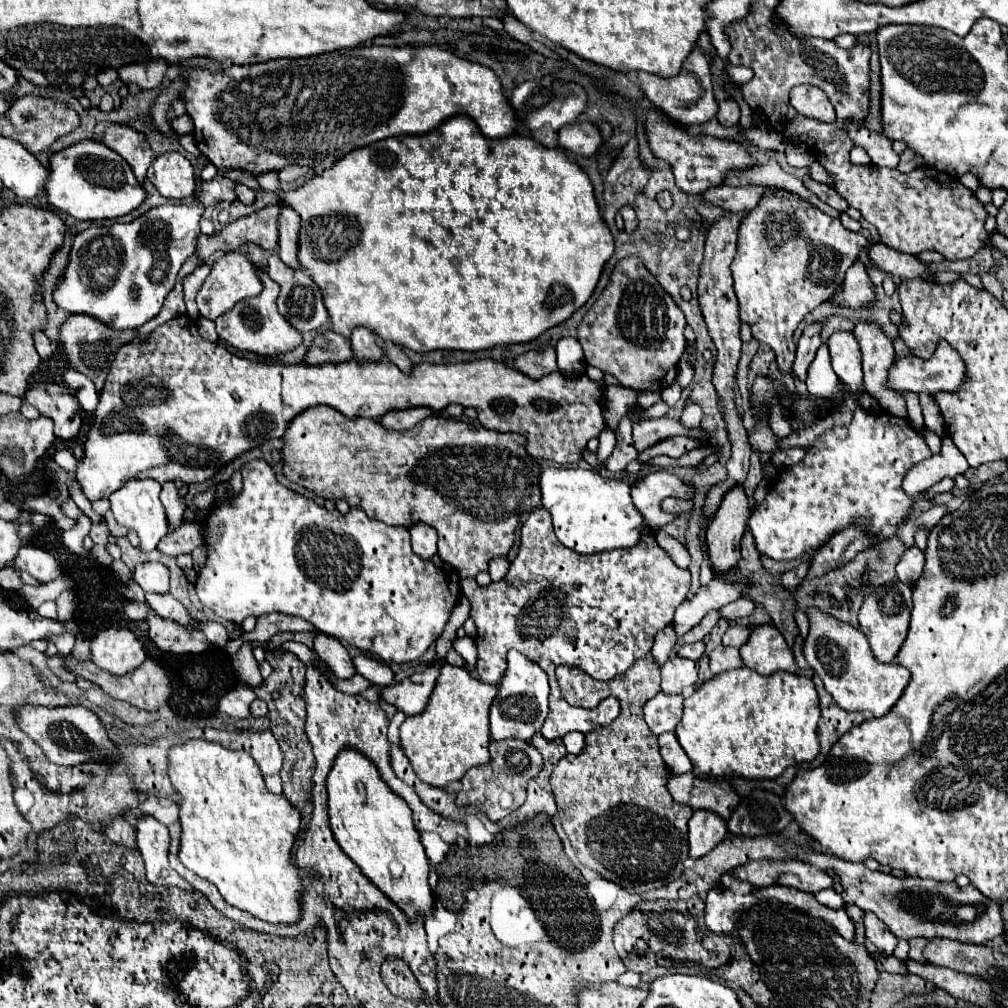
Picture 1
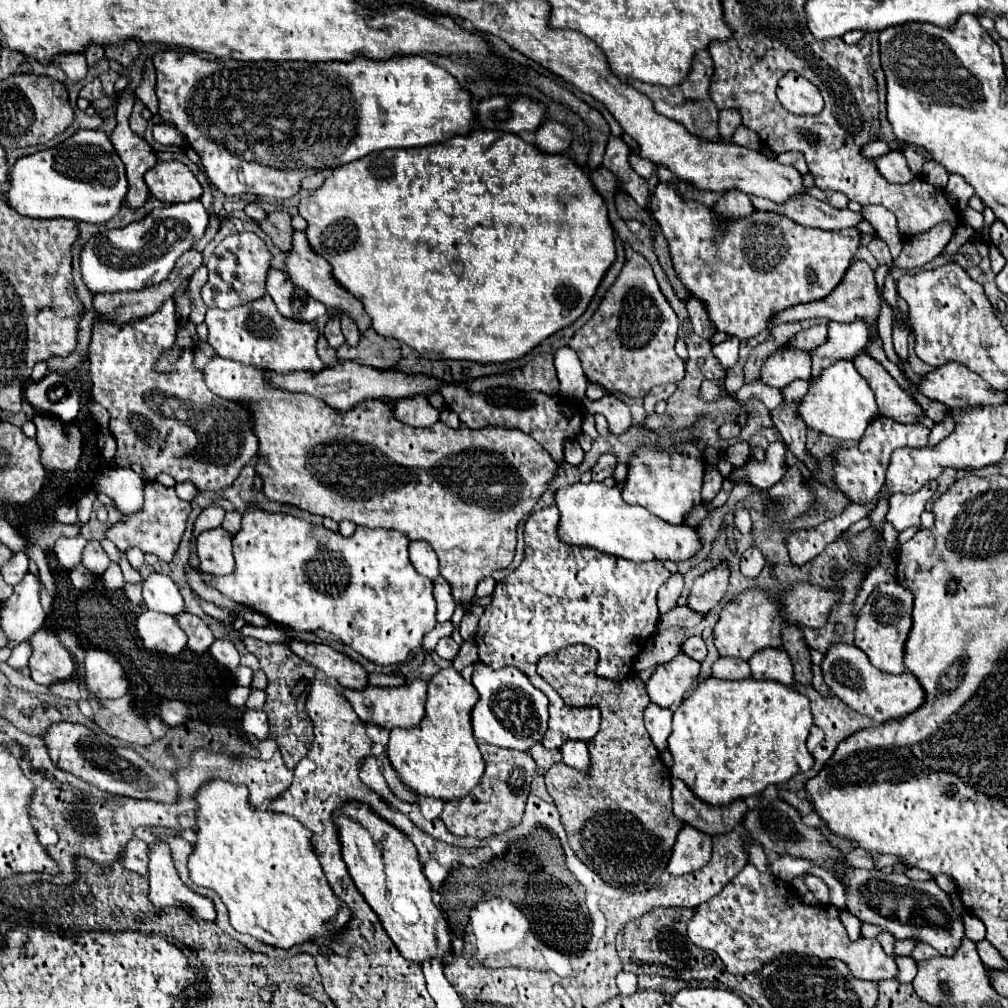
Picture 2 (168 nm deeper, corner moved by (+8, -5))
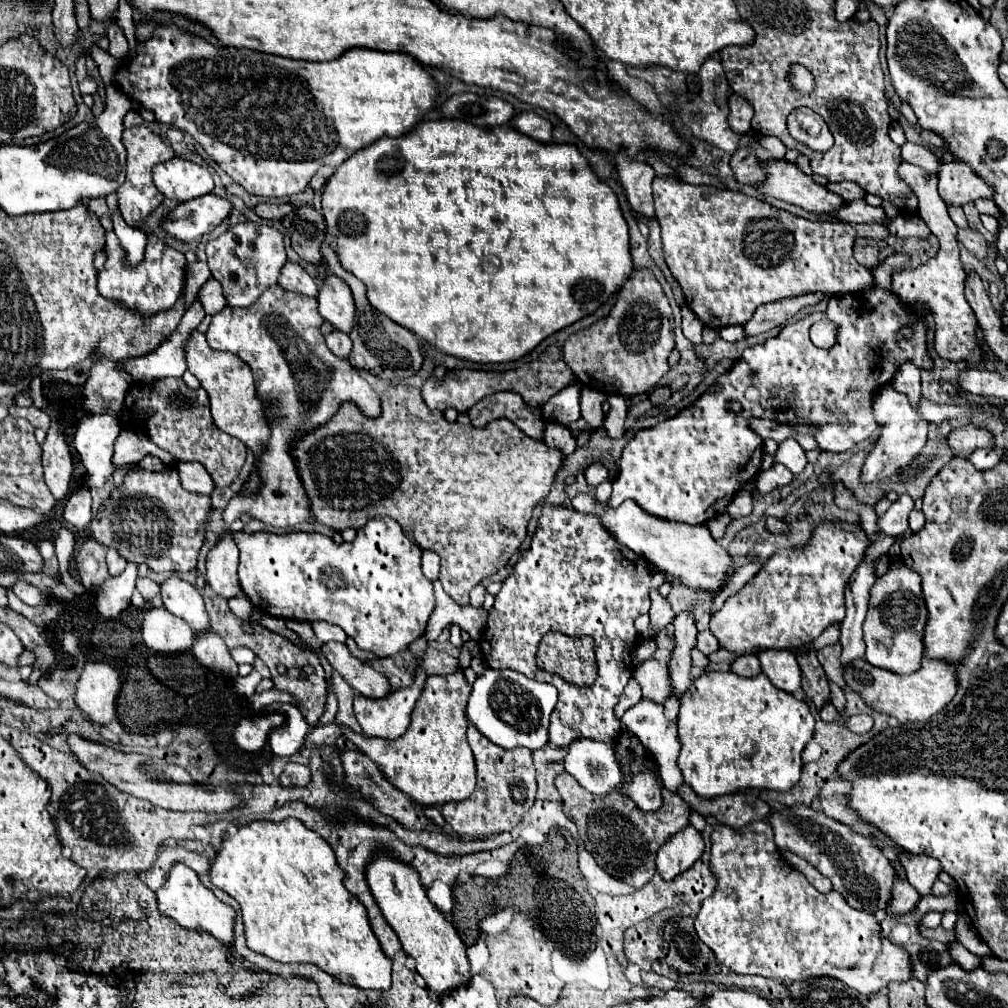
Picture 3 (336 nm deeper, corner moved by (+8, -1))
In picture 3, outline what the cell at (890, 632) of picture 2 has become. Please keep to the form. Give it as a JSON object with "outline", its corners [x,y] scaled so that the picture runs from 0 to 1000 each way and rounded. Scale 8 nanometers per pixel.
{"outline":[[[887,555],[883,559],[883,564],[875,574],[869,574],[863,586],[863,596],[861,596],[861,608],[857,614],[857,638],[859,638],[859,656],[871,664],[879,664],[885,668],[907,668],[915,660],[917,654],[917,630],[919,622],[919,598],[915,594],[915,574],[909,566],[899,563],[895,555]]]}

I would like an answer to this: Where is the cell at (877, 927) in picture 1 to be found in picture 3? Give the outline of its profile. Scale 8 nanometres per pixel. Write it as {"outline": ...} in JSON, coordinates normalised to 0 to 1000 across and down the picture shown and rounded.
{"outline":[[[750,814],[736,822],[710,818],[704,832],[704,864],[710,870],[710,880],[708,886],[696,894],[688,920],[716,957],[728,965],[746,965],[778,975],[823,969],[837,973],[843,981],[857,987],[875,983],[883,973],[905,971],[903,945],[875,928],[875,920],[867,908],[845,902],[831,884],[810,884],[794,864],[786,862],[768,836],[764,816]]]}

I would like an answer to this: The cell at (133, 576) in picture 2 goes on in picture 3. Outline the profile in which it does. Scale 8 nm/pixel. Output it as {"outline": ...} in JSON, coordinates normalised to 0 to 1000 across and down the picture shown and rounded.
{"outline":[[[137,572],[135,576],[135,584],[141,588],[141,592],[143,592],[145,596],[153,594],[155,590],[159,590],[159,580],[148,572]]]}

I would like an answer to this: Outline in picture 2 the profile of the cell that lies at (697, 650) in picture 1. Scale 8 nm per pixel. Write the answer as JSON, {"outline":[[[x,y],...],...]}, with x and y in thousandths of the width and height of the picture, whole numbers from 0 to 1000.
{"outline":[[[685,632],[679,640],[677,640],[677,648],[687,652],[688,656],[696,656],[700,652],[700,640],[696,636],[696,632]]]}

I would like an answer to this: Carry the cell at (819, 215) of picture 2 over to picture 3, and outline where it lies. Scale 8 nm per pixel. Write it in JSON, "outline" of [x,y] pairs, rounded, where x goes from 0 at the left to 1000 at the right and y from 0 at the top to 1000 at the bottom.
{"outline":[[[845,199],[839,201],[831,211],[831,217],[843,221],[881,221],[879,209],[875,205],[865,205],[859,199]]]}

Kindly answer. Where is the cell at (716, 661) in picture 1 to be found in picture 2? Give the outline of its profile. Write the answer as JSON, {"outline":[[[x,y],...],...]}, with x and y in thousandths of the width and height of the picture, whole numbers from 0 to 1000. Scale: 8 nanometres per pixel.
{"outline":[[[712,652],[706,660],[706,670],[712,674],[740,674],[744,672],[742,658],[738,654]]]}

